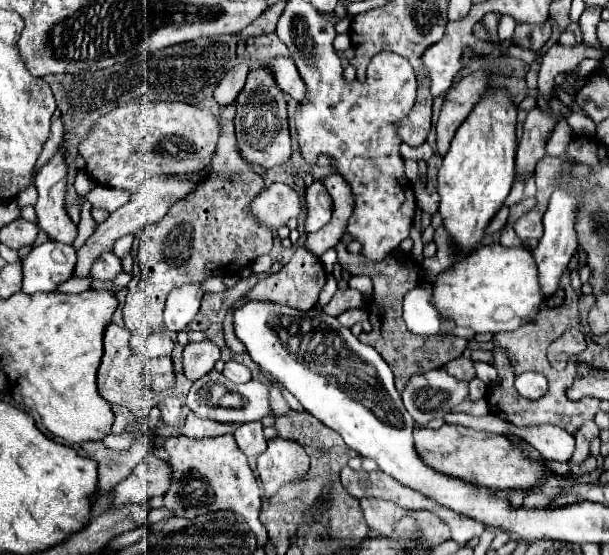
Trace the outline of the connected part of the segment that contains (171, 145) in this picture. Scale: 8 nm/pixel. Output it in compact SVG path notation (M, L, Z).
M136 97L102 115L88 131L86 139L78 145L78 153L84 157L86 171L96 185L128 189L134 193L140 183L152 175L194 173L208 167L208 161L216 149L218 133L218 119L208 109L200 109L182 101L148 101L148 97Z

